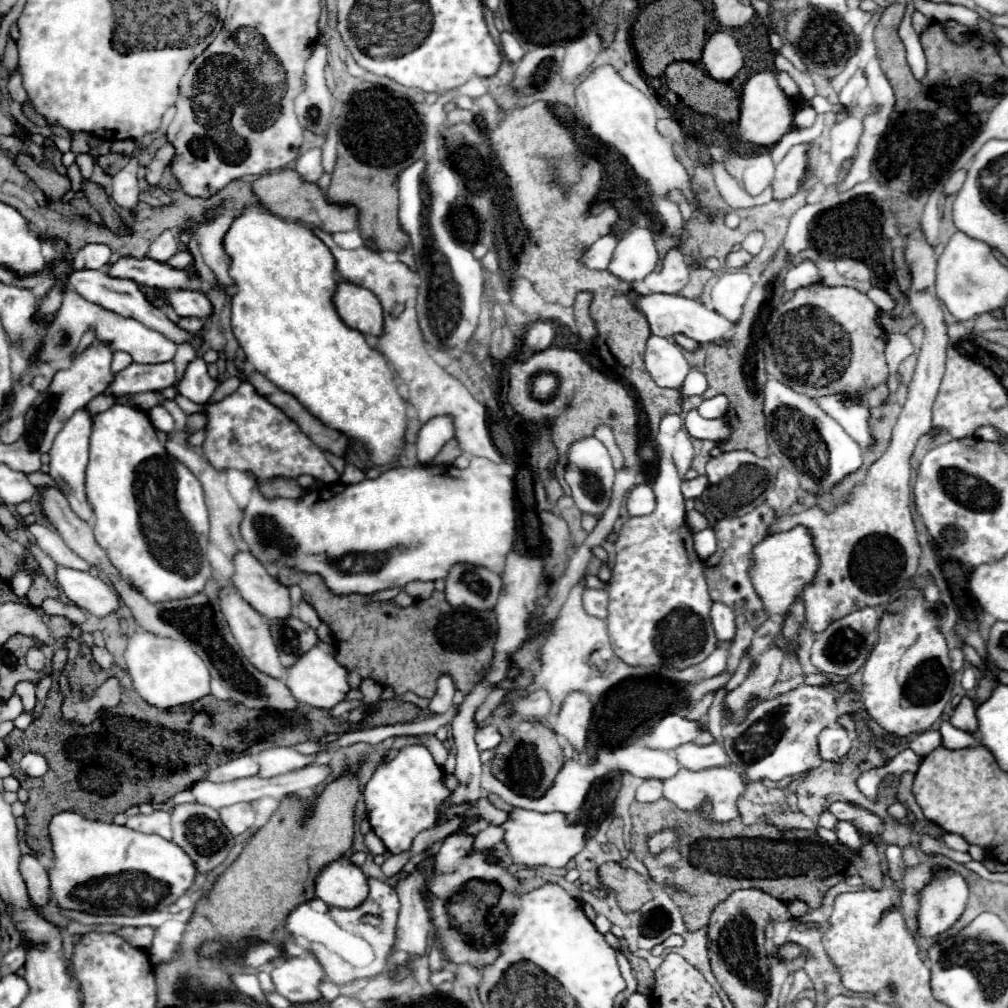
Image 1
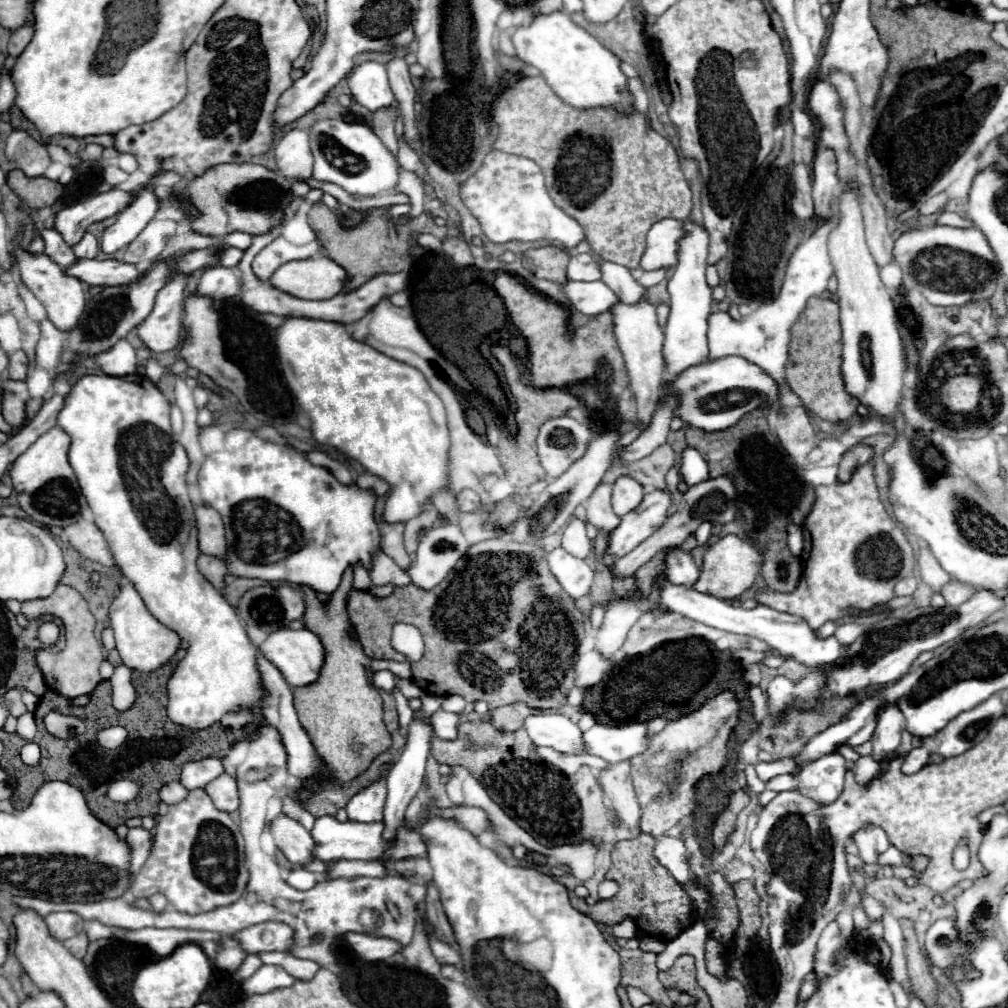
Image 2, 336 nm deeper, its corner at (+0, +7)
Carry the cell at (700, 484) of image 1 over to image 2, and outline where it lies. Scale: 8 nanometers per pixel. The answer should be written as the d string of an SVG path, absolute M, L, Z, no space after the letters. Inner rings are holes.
M652 491L644 497L644 501L622 517L620 525L612 531L610 547L604 555L604 563L612 565L616 559L630 553L636 545L648 539L660 525L666 521L668 507L672 505L672 495L668 491Z

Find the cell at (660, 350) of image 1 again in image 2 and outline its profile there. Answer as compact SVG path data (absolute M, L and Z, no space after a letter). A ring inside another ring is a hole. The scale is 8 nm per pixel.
M602 263L602 281L624 301L626 305L636 305L640 297L648 299L648 291L630 275L630 271L616 263Z

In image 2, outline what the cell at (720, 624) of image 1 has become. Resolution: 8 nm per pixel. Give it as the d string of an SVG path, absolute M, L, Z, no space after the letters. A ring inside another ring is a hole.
M672 549L666 557L666 569L668 579L674 585L688 585L688 589L692 589L692 585L698 581L700 571L694 565L692 557L680 549Z

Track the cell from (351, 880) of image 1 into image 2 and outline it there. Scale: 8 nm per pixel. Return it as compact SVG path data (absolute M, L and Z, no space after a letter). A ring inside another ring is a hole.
M278 815L272 821L272 835L276 839L276 845L292 865L304 867L314 861L312 849L316 847L316 843L298 821L290 819L288 815Z

